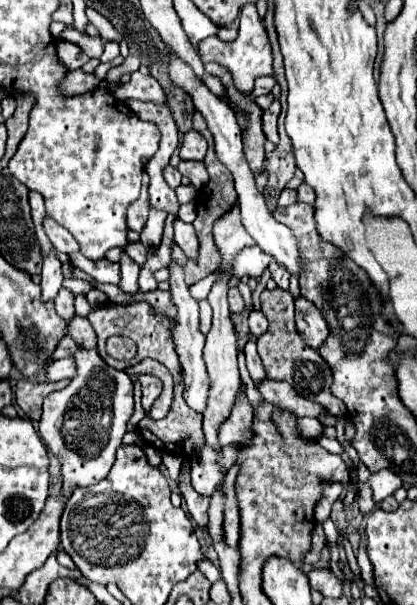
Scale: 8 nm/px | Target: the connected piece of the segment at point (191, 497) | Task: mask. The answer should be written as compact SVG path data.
M183 463L181 471L179 471L179 477L177 477L177 483L179 483L179 491L187 503L187 509L191 513L191 517L195 519L195 523L199 527L207 527L207 503L209 503L209 497L205 495L199 495L193 487L191 487L191 465L189 463Z

